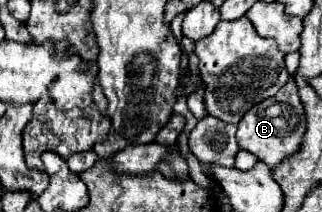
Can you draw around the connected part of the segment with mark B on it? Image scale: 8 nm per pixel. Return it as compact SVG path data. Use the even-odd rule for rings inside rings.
M290 78L274 96L270 106L254 108L244 114L244 118L238 122L238 146L250 154L254 154L258 160L266 162L270 168L278 166L282 160L294 156L300 150L302 136L306 132L306 114L304 106L298 96L298 86L294 78Z

